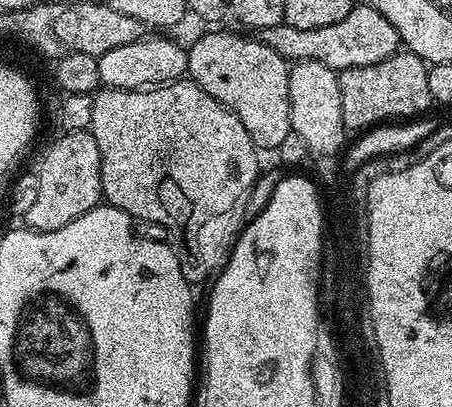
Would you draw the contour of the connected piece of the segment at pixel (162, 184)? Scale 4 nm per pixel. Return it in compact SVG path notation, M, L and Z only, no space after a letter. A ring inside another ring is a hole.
M187 79L143 90L101 87L92 101L94 114L90 117L90 131L94 142L98 142L100 191L107 203L121 208L133 221L145 220L160 230L172 218L184 226L192 214L209 221L230 210L257 180L262 165L256 161L258 149L250 134L246 134L246 126L238 122L226 105L210 98L206 90Z

